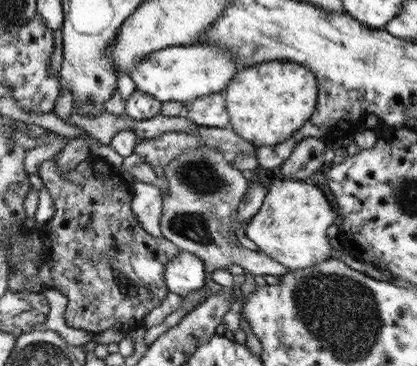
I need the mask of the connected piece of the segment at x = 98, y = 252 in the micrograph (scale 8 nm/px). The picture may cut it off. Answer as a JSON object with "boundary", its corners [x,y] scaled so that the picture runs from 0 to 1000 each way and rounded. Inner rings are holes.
{"boundary":[[[218,426],[211,437],[199,437],[194,445],[182,448],[173,462],[156,470],[141,470],[134,456],[134,437],[118,432],[94,451],[91,481],[101,492],[101,503],[106,503],[106,514],[110,514],[110,530],[120,538],[127,563],[125,593],[113,607],[98,612],[96,626],[89,634],[101,667],[98,689],[94,691],[94,765],[101,770],[108,790],[127,787],[161,811],[161,825],[175,825],[175,831],[180,831],[180,836],[170,836],[170,831],[158,833],[156,852],[151,858],[156,891],[173,899],[194,899],[221,913],[242,910],[257,902],[257,896],[276,896],[293,913],[307,913],[314,902],[341,893],[345,885],[343,863],[348,863],[353,852],[367,847],[372,836],[381,836],[381,831],[386,831],[386,820],[391,820],[403,803],[400,784],[396,784],[393,770],[393,727],[396,719],[403,719],[405,710],[429,694],[432,680],[412,661],[405,661],[405,656],[396,648],[362,645],[362,639],[348,634],[348,628],[338,623],[333,604],[324,596],[321,582],[314,579],[314,508],[290,478],[285,478],[283,467],[249,434],[233,426]],[[252,743],[281,743],[281,754],[285,754],[285,760],[281,760],[281,765],[285,765],[285,781],[281,781],[276,792],[266,792],[266,803],[218,803],[218,776],[242,776],[242,781],[252,781],[252,776],[257,776],[257,765],[261,765],[261,760],[257,760],[257,749],[252,749]]]}

